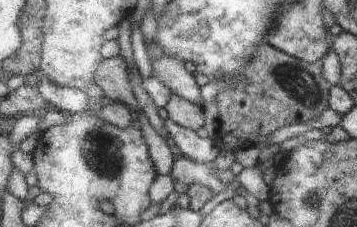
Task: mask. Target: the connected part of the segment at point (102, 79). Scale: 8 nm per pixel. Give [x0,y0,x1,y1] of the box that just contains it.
[96,56,140,107]

